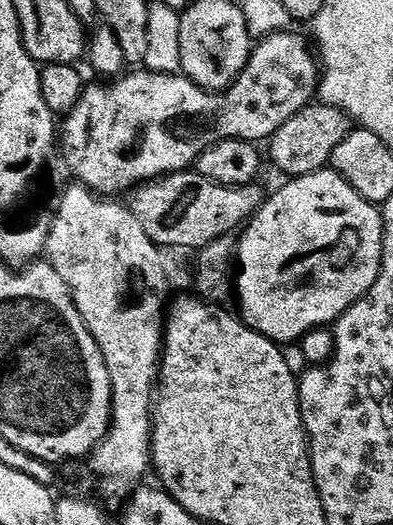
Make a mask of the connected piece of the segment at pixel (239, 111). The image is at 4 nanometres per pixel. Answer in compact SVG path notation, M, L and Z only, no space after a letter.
M285 31L270 34L265 37L253 48L252 53L248 57L248 62L244 70L238 75L238 79L227 91L213 91L211 89L203 89L198 87L192 80L183 75L174 73L149 73L147 71L128 71L123 75L117 76L115 79L109 80L108 85L92 85L89 84L84 90L84 94L78 99L78 103L74 103L74 107L69 113L63 114L62 124L58 129L58 149L62 154L62 165L66 170L69 169L73 173L75 180L94 193L101 195L121 195L127 194L138 185L144 184L146 181L154 181L158 177L164 177L168 173L182 173L191 170L200 154L204 153L211 147L217 145L220 141L229 141L230 139L238 139L239 141L251 141L253 143L267 142L278 131L278 127L282 127L282 123L286 123L290 119L294 119L294 115L298 111L302 111L307 105L313 104L314 98L318 93L320 84L321 66L318 64L317 58L314 56L313 46L310 44L307 36L299 37L293 31Z

